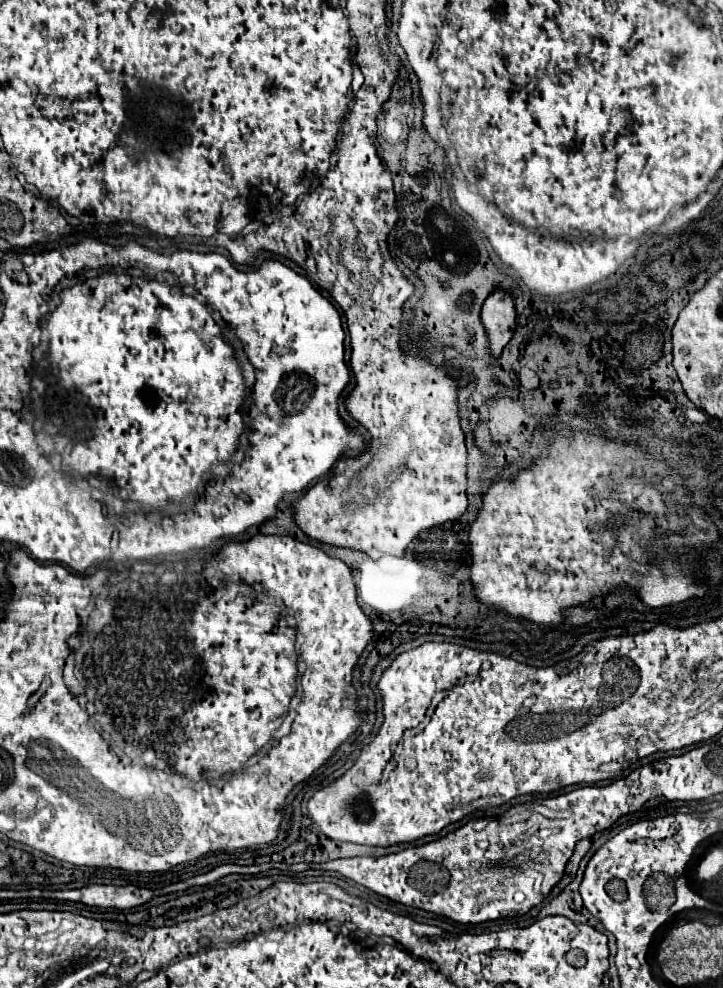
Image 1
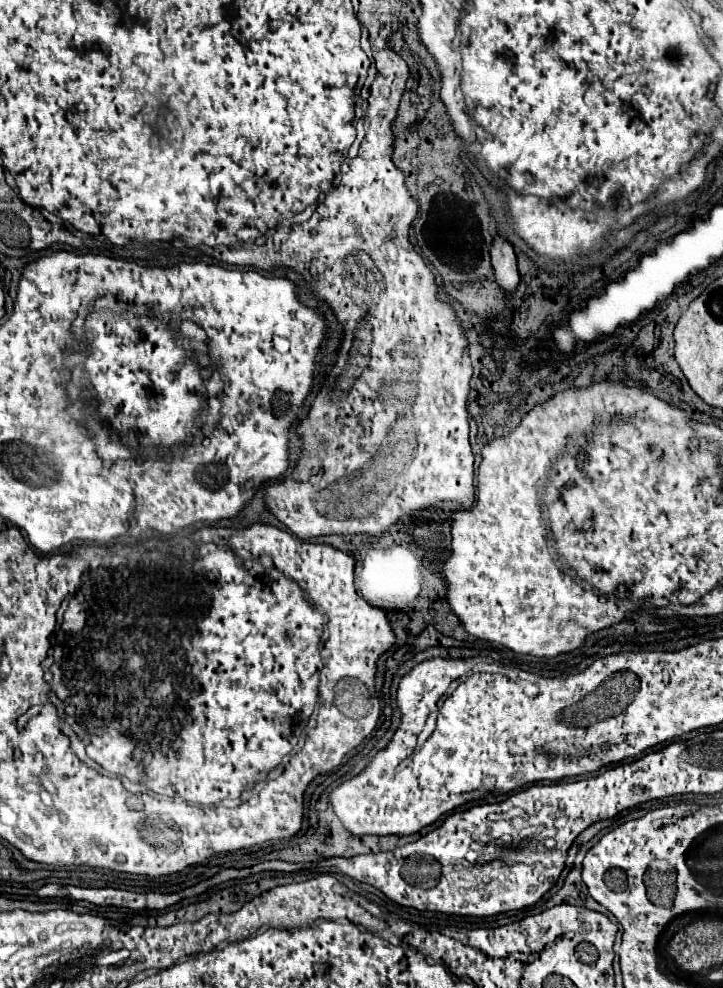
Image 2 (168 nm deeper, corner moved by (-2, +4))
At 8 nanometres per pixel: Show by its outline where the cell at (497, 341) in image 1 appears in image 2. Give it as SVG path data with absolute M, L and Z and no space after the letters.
M495 237L491 247L491 265L495 273L495 283L507 293L515 291L515 287L519 285L519 271L515 259L517 257L513 253L513 247L505 239Z

